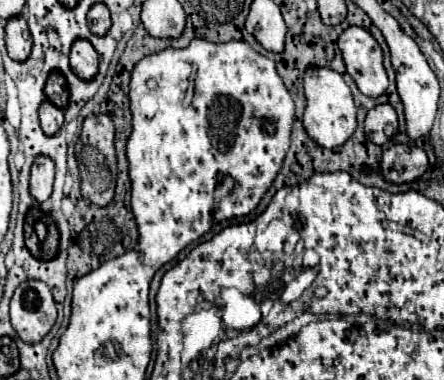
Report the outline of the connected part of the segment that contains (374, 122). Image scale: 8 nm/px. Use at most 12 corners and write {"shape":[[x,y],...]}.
{"shape":[[377,105],[367,113],[365,135],[387,145],[397,133],[397,111]]}

